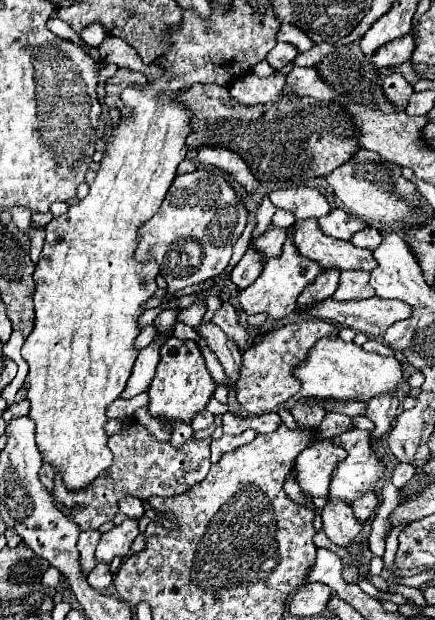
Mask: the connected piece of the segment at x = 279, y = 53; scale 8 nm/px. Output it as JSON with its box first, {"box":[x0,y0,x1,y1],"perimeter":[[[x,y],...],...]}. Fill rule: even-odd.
{"box":[266,43,298,69],"perimeter":[[[276,43],[276,47],[268,53],[266,61],[272,65],[272,69],[282,69],[284,65],[288,65],[290,61],[294,61],[294,57],[298,55],[298,49],[294,49],[294,45],[290,43]]]}

